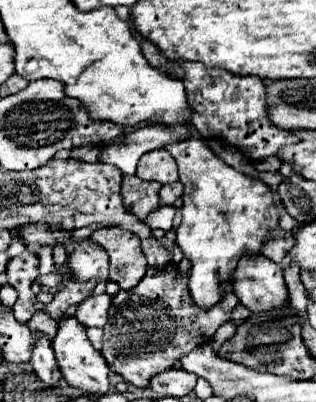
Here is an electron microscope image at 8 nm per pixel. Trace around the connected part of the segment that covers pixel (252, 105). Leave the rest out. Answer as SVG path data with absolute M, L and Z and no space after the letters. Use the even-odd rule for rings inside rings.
M181 63L181 65L185 65L183 83L185 83L185 91L187 91L187 101L191 107L189 119L205 139L223 139L223 141L231 143L233 147L237 147L251 161L271 157L281 147L297 143L297 137L291 131L281 131L279 127L273 127L273 123L269 123L269 117L265 115L265 85L261 79L235 77L221 69L209 69L203 63Z

